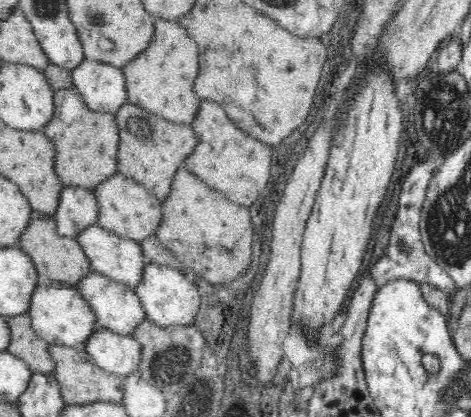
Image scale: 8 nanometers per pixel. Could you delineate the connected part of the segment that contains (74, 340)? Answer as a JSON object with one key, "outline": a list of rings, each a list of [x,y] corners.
{"outline":[[[48,282],[48,284],[36,284],[29,297],[29,308],[27,312],[32,328],[36,334],[49,344],[70,345],[72,347],[84,347],[88,336],[97,328],[96,317],[92,309],[85,302],[82,295],[74,286]]]}

